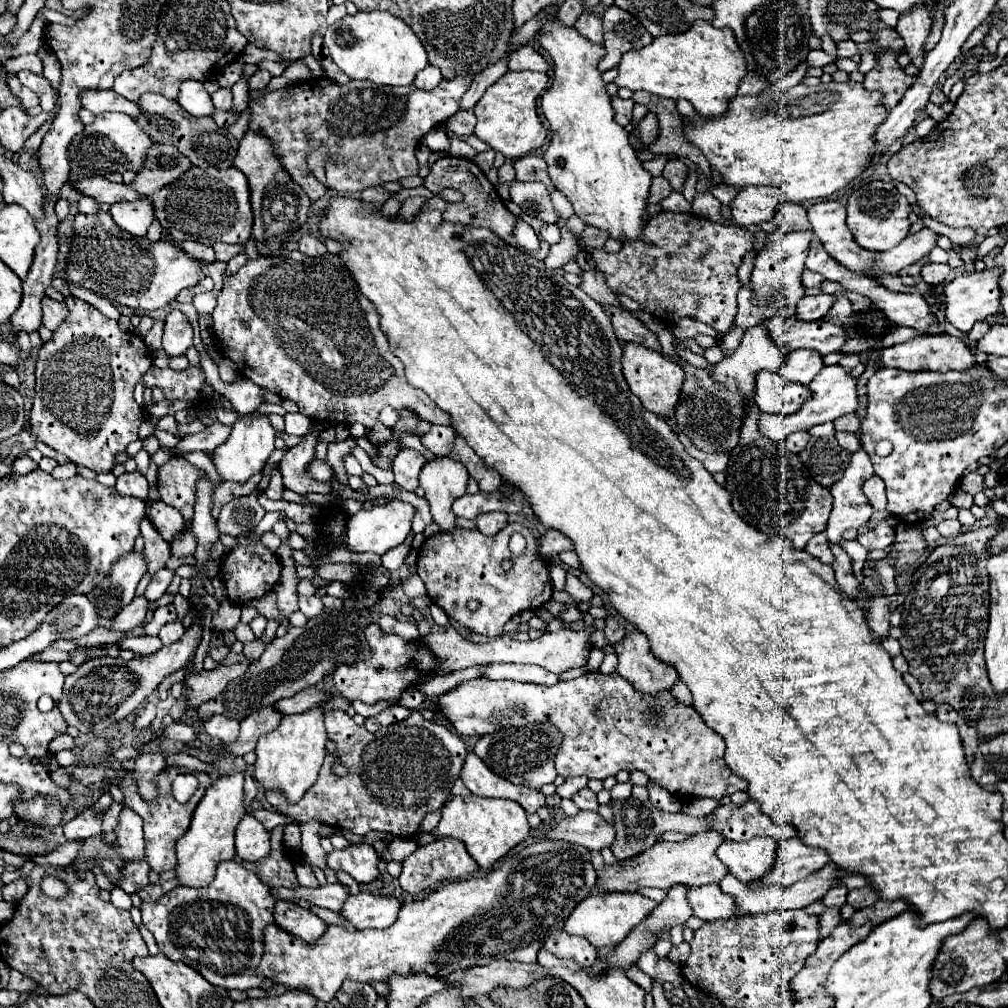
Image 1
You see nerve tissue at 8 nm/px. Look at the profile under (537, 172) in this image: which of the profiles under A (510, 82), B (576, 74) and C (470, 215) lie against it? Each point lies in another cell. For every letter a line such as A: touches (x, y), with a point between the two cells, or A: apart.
A: touches (522, 156)
B: touches (548, 172)
C: apart

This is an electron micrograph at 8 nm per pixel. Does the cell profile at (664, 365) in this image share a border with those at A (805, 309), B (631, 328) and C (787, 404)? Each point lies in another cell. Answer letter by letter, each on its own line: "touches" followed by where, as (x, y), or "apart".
A: apart
B: touches (648, 348)
C: apart

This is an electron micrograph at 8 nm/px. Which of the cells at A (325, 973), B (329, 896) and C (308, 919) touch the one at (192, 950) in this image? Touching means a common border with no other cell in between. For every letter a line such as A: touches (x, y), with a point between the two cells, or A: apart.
A: touches (263, 951)
B: touches (271, 894)
C: touches (273, 910)

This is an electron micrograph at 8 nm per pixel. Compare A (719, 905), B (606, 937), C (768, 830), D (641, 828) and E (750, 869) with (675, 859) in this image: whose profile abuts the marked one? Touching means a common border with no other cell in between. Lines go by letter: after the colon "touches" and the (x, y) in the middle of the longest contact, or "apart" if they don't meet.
A: touches (704, 884)
B: touches (614, 892)
C: touches (717, 832)
D: touches (640, 853)
E: touches (719, 858)

